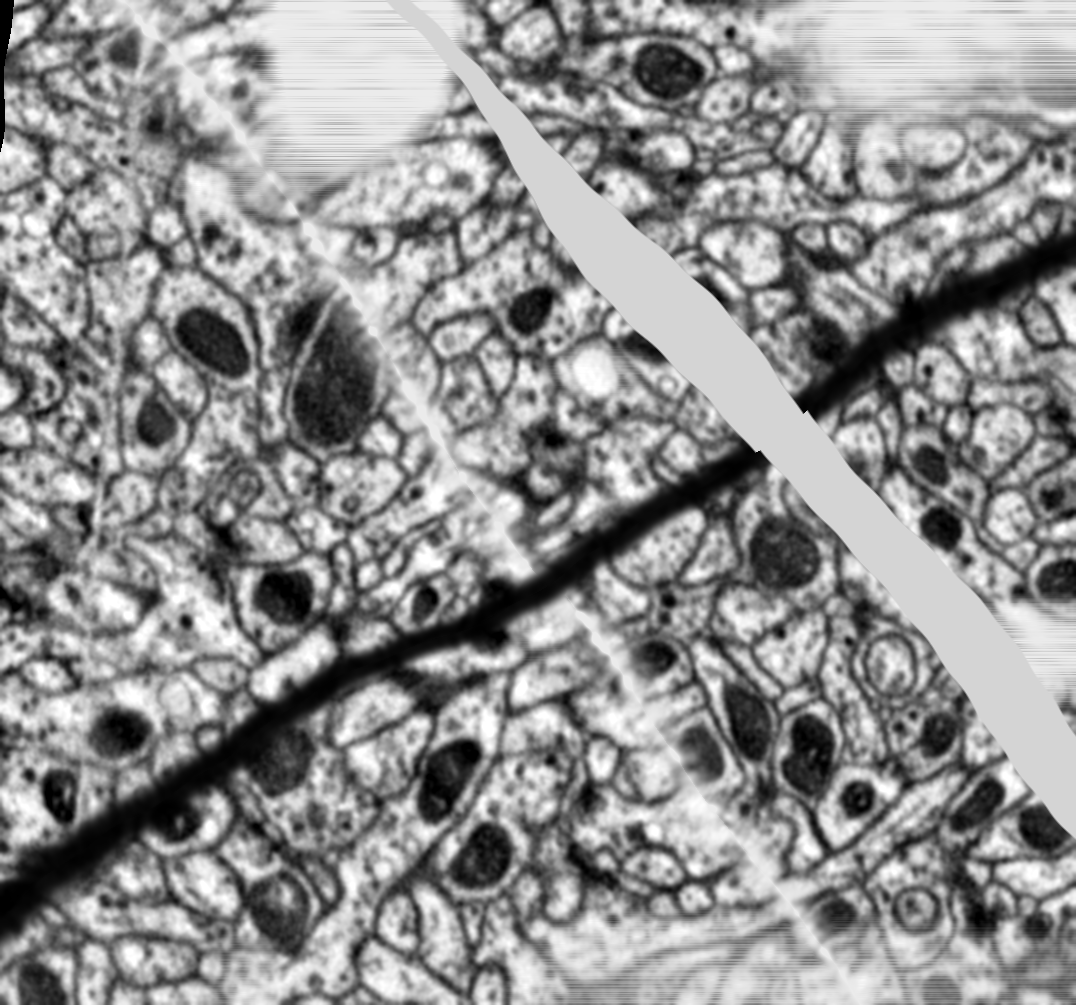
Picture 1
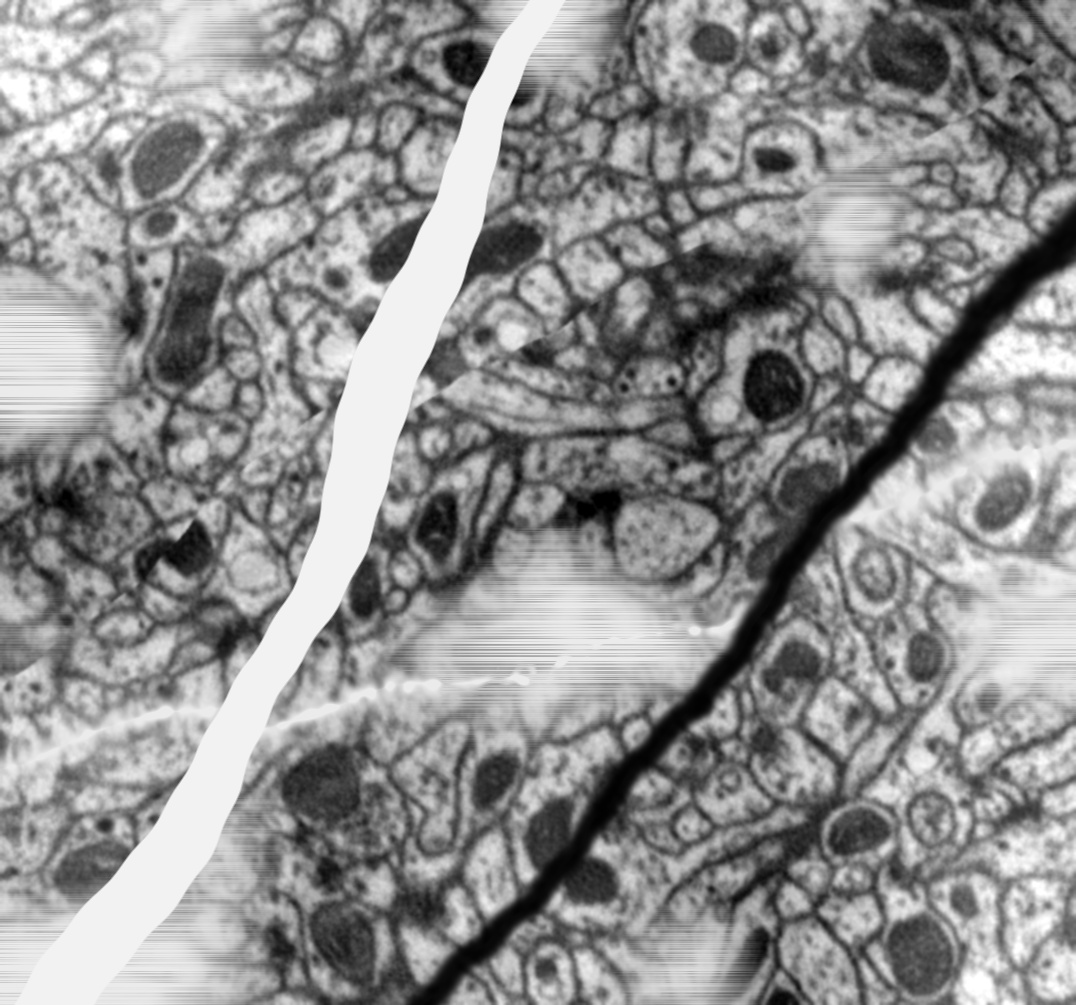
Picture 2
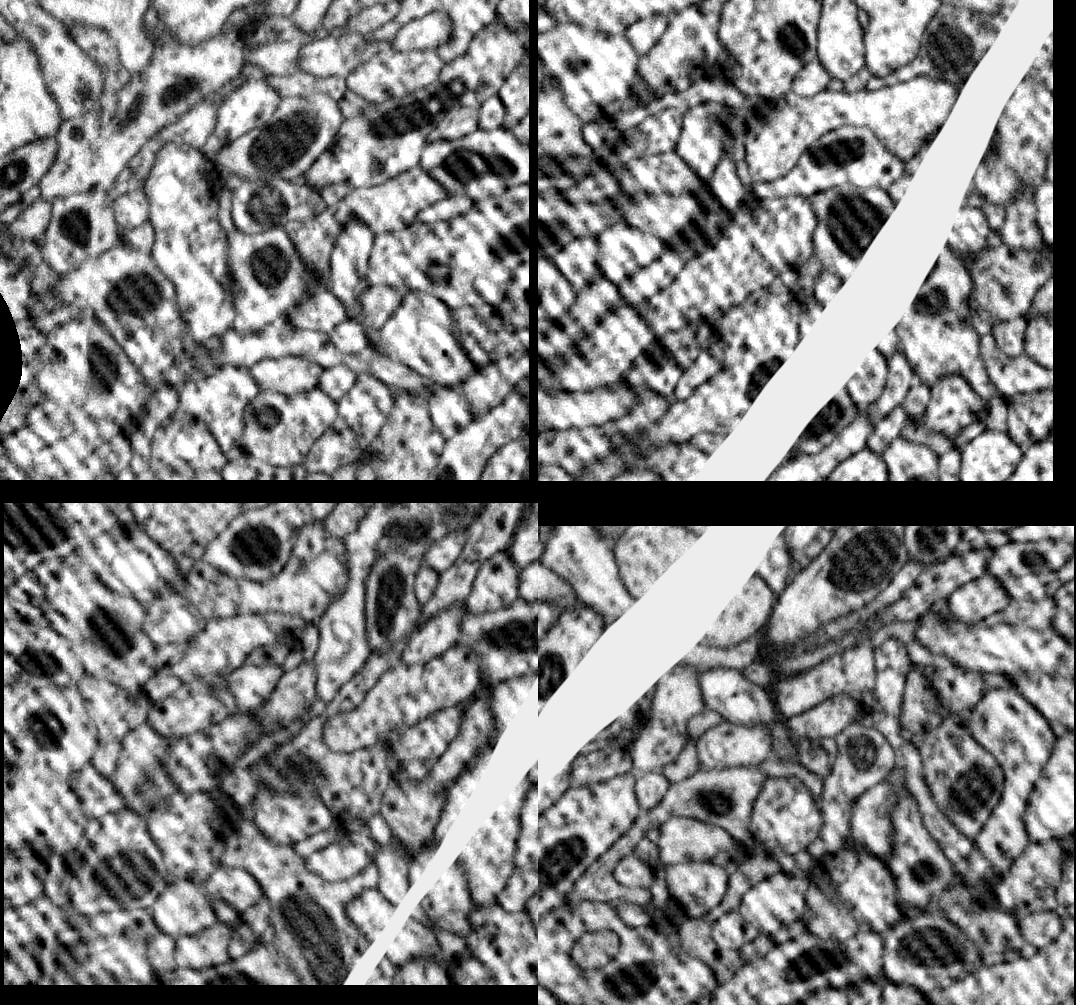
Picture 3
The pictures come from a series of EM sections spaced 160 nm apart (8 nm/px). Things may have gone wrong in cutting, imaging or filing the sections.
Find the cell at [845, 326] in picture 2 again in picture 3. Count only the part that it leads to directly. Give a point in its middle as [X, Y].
[827, 290]

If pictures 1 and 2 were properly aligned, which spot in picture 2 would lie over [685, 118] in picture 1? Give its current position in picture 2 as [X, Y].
[525, 130]

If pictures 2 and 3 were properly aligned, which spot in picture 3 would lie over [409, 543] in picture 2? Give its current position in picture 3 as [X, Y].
[434, 527]

